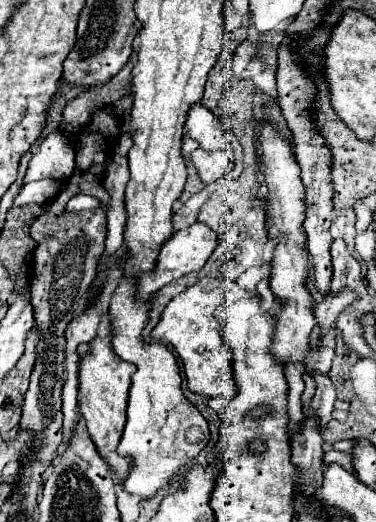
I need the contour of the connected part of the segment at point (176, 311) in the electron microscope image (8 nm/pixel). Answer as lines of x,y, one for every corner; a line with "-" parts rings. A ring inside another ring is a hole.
202,278
198,284
190,286
188,290
184,290
182,294
178,294
176,298
170,300
170,304
164,308
162,316
160,316
160,322
158,326
152,330
152,336
154,338
160,338
164,342
168,342
176,352
178,356
182,358
182,364
186,368
186,378
188,378
188,388
196,394
202,394
202,396
208,396
208,398
216,398
216,396
222,396
226,394
226,397
236,396
237,388
234,384
234,370
232,370
232,352
230,352
230,346
220,330
220,324
214,316
216,308
222,306
222,304
232,304
240,298
248,298
250,294
256,294
256,292
248,292
248,290
242,290
236,286
236,282
232,280
226,280
226,278

